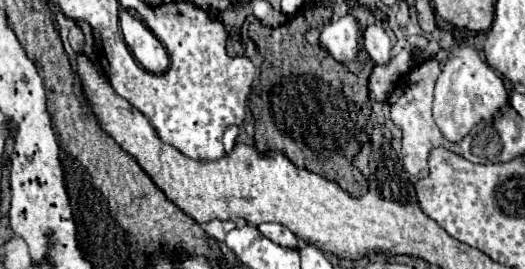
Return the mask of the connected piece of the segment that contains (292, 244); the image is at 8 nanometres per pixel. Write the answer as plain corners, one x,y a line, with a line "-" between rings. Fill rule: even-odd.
268,222
268,224
260,224
258,230
270,238
272,242
280,244
280,246
286,246
286,248
298,248
298,238
282,224
274,224
274,222

